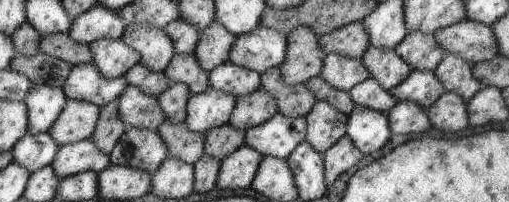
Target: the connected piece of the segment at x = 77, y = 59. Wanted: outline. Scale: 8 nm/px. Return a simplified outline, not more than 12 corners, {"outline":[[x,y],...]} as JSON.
{"outline":[[44,35],[38,51],[71,67],[92,63],[90,46]]}

